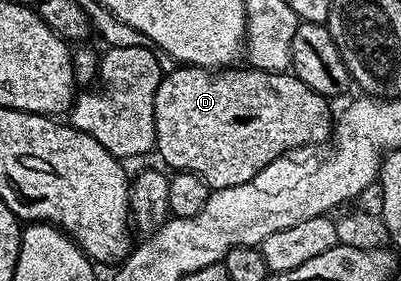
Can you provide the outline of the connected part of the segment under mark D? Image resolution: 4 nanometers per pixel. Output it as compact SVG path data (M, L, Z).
M176 66L174 70L166 73L163 80L157 86L157 98L155 99L155 147L154 151L175 172L192 172L200 176L207 183L208 189L228 188L249 182L258 172L265 170L269 162L273 162L278 156L287 155L291 148L298 148L300 144L322 145L330 137L333 131L333 111L329 105L328 97L317 94L305 82L301 82L290 71L266 72L260 68L250 66L232 66L226 70L208 70L206 68L193 68L190 66Z

